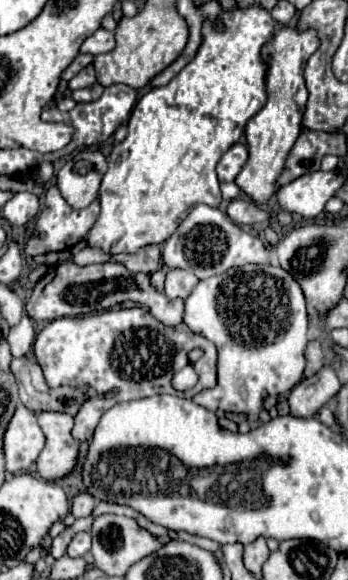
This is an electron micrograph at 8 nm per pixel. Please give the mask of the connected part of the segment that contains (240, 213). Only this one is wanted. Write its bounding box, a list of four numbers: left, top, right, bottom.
[227,198,269,226]

